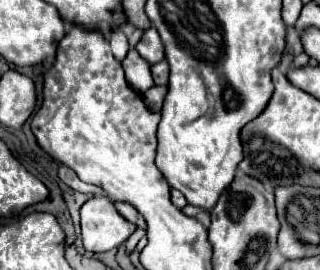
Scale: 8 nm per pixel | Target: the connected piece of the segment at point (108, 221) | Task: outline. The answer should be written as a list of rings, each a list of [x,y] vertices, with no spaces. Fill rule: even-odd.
[[[91,197],[81,207],[81,233],[83,247],[91,253],[111,251],[127,241],[137,227],[121,217],[107,197]]]

